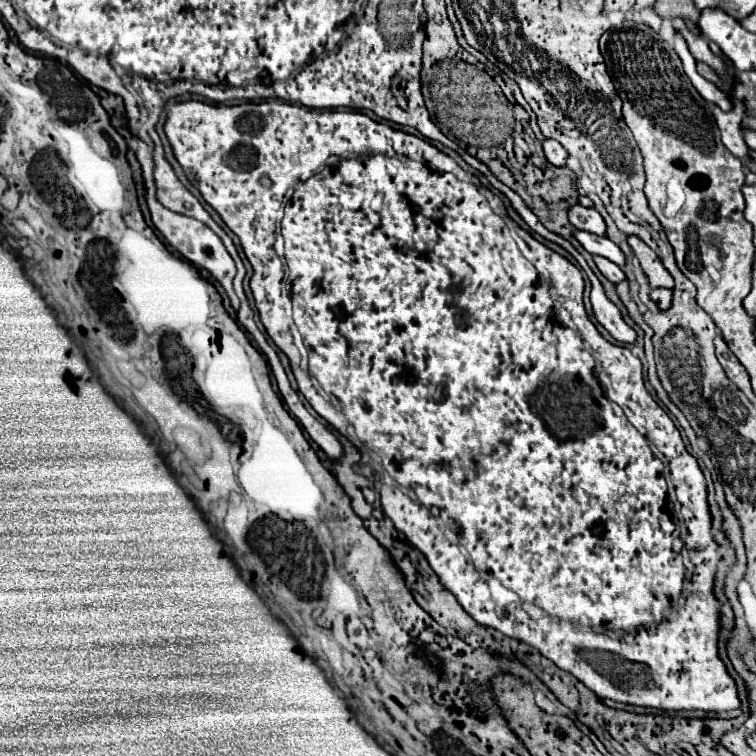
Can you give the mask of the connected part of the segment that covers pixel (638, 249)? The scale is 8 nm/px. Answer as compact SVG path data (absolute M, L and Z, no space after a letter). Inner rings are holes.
M631 235L627 237L631 249L633 249L633 255L639 259L641 263L641 269L643 273L647 275L649 279L649 285L655 289L655 287L665 287L665 289L673 289L673 277L667 273L667 269L661 265L659 257L653 253L651 247L647 247L639 237Z

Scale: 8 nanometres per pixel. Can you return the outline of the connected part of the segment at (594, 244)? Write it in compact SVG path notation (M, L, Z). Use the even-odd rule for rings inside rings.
M573 229L573 237L583 245L583 249L587 253L601 255L601 257L613 261L619 267L625 265L625 257L623 257L621 249L613 241L609 241L607 237L599 237L599 235L593 235L593 233L587 233L587 231L579 231L579 229Z

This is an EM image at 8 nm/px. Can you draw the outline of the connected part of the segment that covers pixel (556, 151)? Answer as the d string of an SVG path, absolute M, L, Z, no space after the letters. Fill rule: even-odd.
M545 139L543 141L543 151L545 151L545 157L551 165L555 167L563 167L565 161L567 161L567 151L555 141L555 139Z

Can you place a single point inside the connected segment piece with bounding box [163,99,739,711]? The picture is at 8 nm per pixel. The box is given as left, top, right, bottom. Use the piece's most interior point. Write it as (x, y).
(562, 538)

